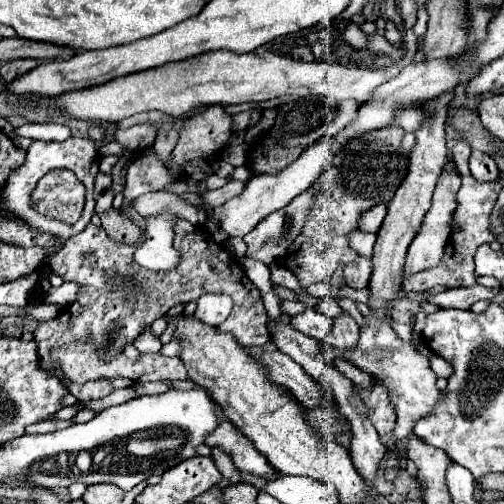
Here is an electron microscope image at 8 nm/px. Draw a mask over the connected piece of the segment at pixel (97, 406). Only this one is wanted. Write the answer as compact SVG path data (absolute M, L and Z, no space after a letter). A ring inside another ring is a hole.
M123 388L123 390L115 390L113 394L109 394L109 396L103 398L103 400L91 400L91 402L87 402L87 404L83 404L83 406L85 406L85 408L93 408L93 410L101 410L101 408L109 408L109 406L113 406L113 404L125 404L125 402L137 398L137 396L139 396L139 394L135 394L133 390Z

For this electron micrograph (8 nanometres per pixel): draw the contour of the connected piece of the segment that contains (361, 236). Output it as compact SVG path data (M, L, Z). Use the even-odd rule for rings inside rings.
M355 230L355 234L351 234L351 248L355 252L359 252L361 256L371 256L373 254L373 244L375 244L375 234L367 234L361 230Z

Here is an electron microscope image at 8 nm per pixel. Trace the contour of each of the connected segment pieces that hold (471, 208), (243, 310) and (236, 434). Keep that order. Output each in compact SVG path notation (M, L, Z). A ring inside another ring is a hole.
M461 138L457 141L452 152L452 160L455 162L462 180L461 188L457 192L457 208L455 210L455 224L459 224L459 230L455 234L451 234L451 238L449 238L449 242L445 246L445 256L439 262L439 266L435 266L431 270L423 270L423 272L407 278L403 282L405 292L411 292L411 288L427 290L427 288L433 288L433 286L457 288L457 286L473 286L475 284L473 256L475 256L475 250L481 244L495 240L495 234L489 230L491 228L489 216L491 216L493 206L503 186L499 182L477 182L473 178L468 166L471 151L471 147L466 140Z
M179 220L175 226L175 240L173 240L175 248L181 252L181 260L179 266L173 270L165 270L165 272L153 272L153 270L145 270L143 266L139 266L135 262L133 255L137 249L136 245L127 245L118 243L109 238L102 226L88 224L83 232L79 232L77 236L71 236L65 246L61 248L61 252L55 254L55 258L51 258L51 268L55 274L59 274L63 280L73 280L75 284L79 284L79 294L77 300L67 308L69 318L63 318L63 312L59 318L49 320L49 322L41 322L35 330L35 342L39 346L39 358L43 368L51 370L51 348L55 346L63 346L69 342L93 342L99 350L105 352L107 358L115 358L119 356L127 344L133 344L135 338L153 324L153 320L161 318L167 310L171 310L173 306L181 304L181 302L191 302L193 298L199 298L207 292L215 292L215 294L227 294L233 298L233 312L231 316L225 320L218 328L223 332L231 332L237 342L241 346L263 346L269 340L269 332L267 332L267 310L263 306L261 294L257 290L257 286L253 286L253 282L247 278L245 270L241 268L241 264L231 258L225 248L221 248L209 232L205 232L199 226L193 226L185 220ZM127 278L135 280L135 286L129 288L127 286Z
M223 420L213 432L211 438L205 440L207 446L221 446L233 460L233 464L247 474L259 476L259 478L279 478L281 474L267 462L267 458L247 440L231 422Z

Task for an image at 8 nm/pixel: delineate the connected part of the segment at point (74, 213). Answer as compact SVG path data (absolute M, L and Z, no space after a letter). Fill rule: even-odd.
M51 170L45 174L33 194L37 212L75 224L85 204L85 186L71 170Z

